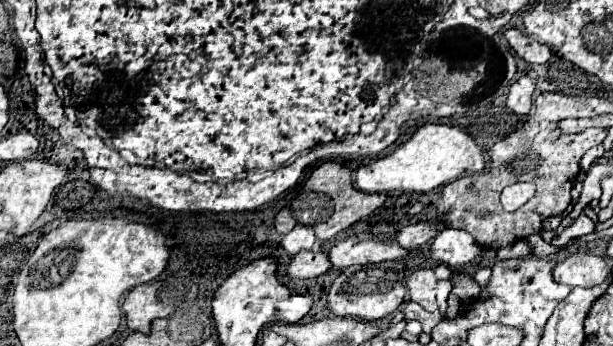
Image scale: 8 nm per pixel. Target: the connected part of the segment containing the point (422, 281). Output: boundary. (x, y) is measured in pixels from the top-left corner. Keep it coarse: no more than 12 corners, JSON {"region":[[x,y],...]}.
{"region":[[432,269],[412,271],[412,301],[426,311],[436,305],[436,275]]}

